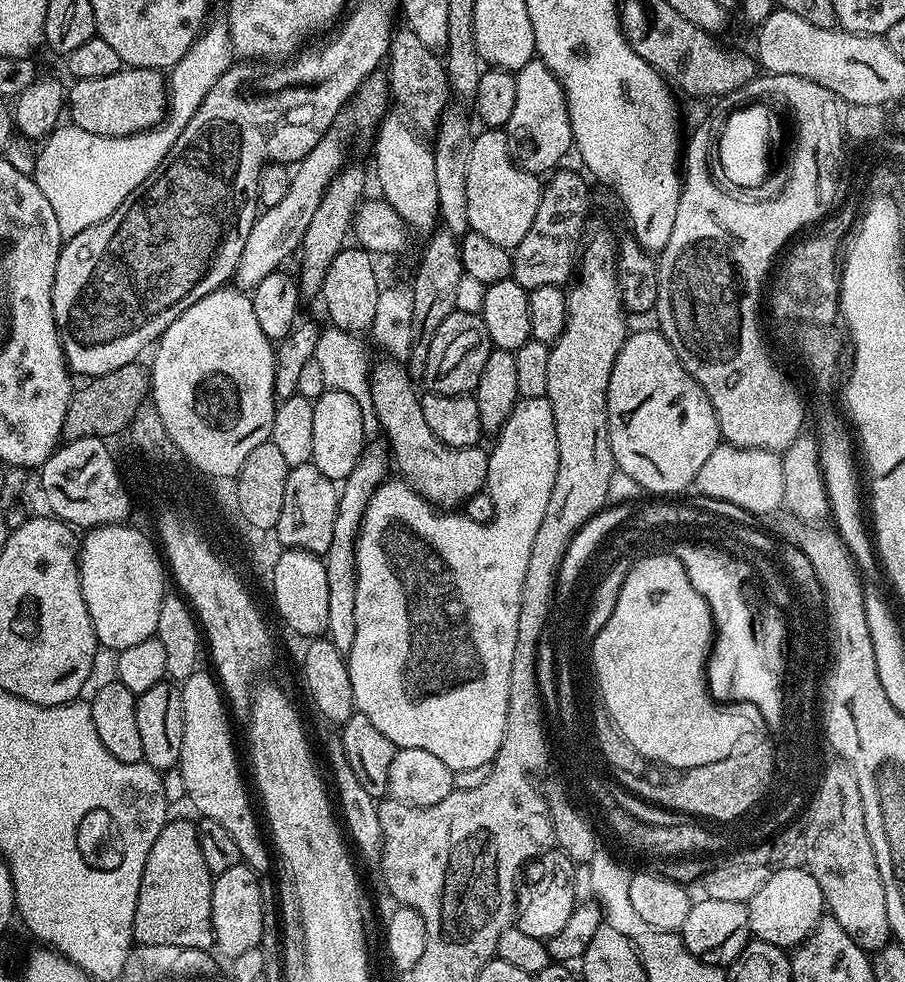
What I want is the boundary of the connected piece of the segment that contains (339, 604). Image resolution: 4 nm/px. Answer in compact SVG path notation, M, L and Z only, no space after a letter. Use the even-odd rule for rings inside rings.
M369 443L360 455L360 461L350 470L350 474L340 488L338 514L334 518L334 539L324 560L326 582L330 585L330 622L326 639L347 654L354 646L354 634L358 634L358 621L354 615L354 590L356 589L356 540L360 537L360 523L366 514L366 506L378 490L378 486L389 479L390 453L383 443ZM389 468L389 472L388 472Z

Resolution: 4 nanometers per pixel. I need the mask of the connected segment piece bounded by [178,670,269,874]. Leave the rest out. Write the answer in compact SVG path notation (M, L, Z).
M197 670L179 685L184 729L178 767L185 782L186 800L200 811L199 815L203 819L213 820L218 822L218 826L223 826L234 837L241 861L258 874L264 874L268 868L269 845L266 843L261 821L260 824L256 821L256 812L252 809L252 800L248 797L240 764L236 761L232 728L228 725L228 712L224 709L226 696L217 677L211 671L204 671Z

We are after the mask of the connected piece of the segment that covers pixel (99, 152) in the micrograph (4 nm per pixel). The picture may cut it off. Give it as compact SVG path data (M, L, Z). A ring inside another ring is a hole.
M165 115L164 121L149 132L133 136L100 136L71 124L61 125L49 133L32 177L46 195L46 202L50 202L54 218L58 218L61 237L73 236L86 230L86 226L105 220L135 188L154 174L184 129L185 117L172 115Z

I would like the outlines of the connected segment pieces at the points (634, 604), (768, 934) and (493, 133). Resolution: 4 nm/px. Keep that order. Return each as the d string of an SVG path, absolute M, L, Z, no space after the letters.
M668 554L668 556L646 555L638 560L633 568L632 573L626 576L624 596L618 597L616 612L610 614L608 628L603 628L600 640L592 643L590 653L592 667L600 675L600 681L602 681L602 697L605 699L606 710L609 711L614 722L618 724L618 730L624 735L625 742L630 747L634 747L638 754L644 758L656 759L658 764L665 769L686 769L694 766L706 766L710 762L718 762L722 758L726 758L726 754L730 754L730 750L734 750L737 742L742 742L742 738L749 735L751 728L748 727L752 724L753 713L728 702L717 702L712 699L712 693L708 691L706 669L714 643L712 611L708 609L708 604L702 598L702 594L698 594L698 590L694 590L690 578L686 578L686 570L675 554Z
M803 866L777 867L771 878L747 901L747 906L752 936L785 950L803 944L826 912L822 890Z
M490 128L473 135L470 170L466 170L466 214L471 231L482 234L497 246L516 248L526 238L534 214L538 214L541 191L541 177L522 170L510 158L507 131Z

